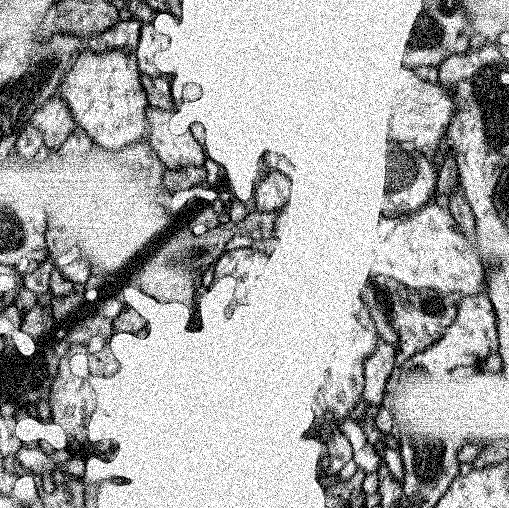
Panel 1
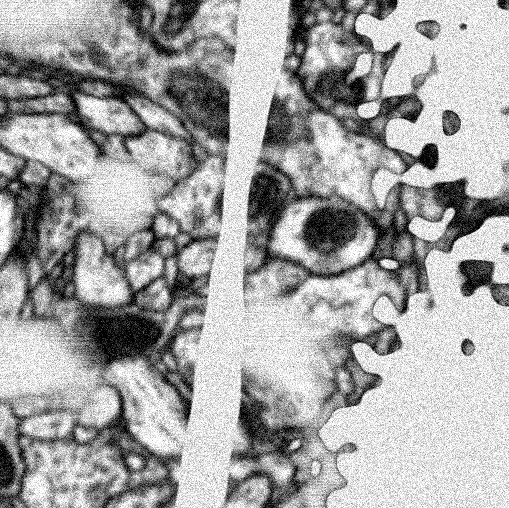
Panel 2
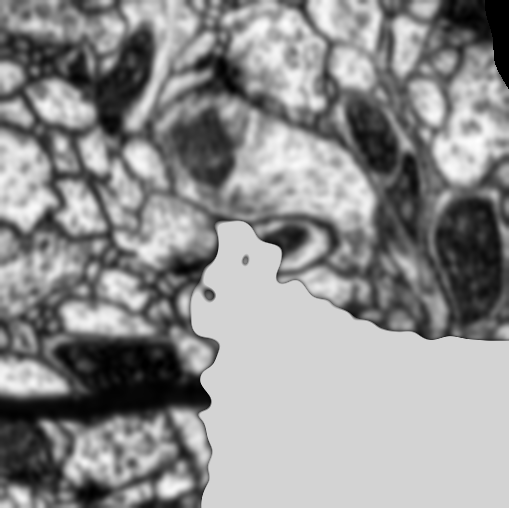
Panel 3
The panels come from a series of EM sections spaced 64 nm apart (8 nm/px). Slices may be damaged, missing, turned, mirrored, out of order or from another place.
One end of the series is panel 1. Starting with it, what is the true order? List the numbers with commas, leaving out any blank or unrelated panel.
1, 2, 3

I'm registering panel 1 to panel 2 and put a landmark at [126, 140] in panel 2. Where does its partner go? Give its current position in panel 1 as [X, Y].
[166, 79]

